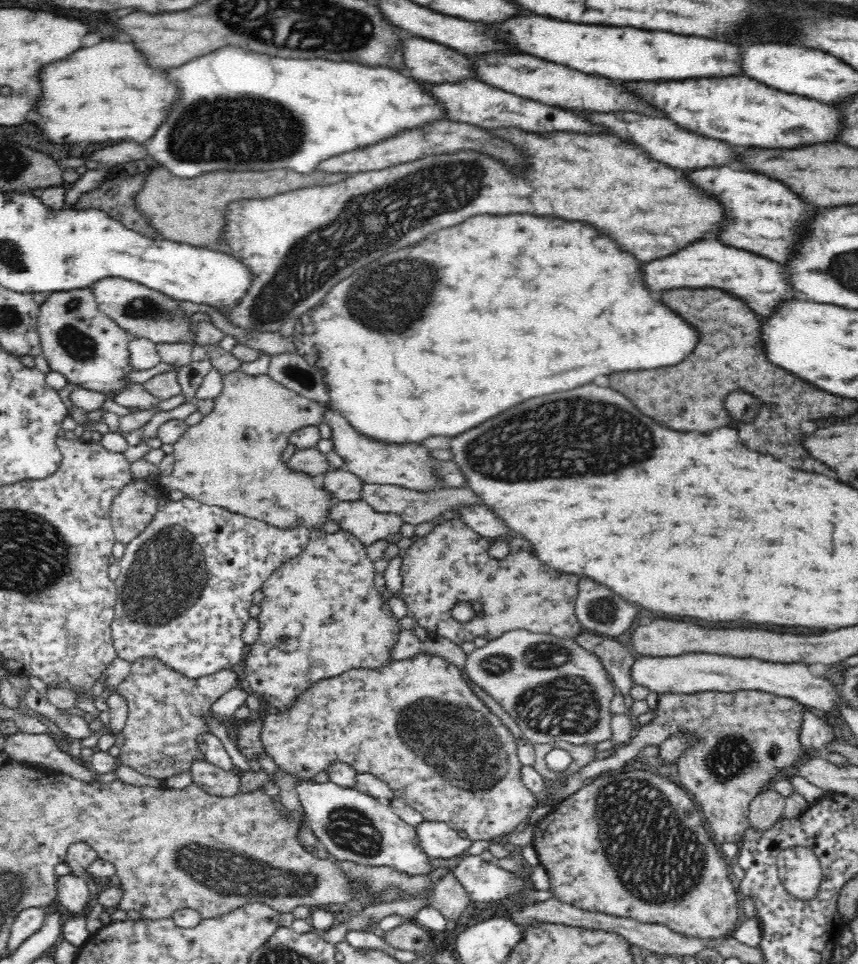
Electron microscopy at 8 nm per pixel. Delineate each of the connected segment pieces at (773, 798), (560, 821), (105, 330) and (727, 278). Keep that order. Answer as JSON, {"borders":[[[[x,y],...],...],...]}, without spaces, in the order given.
{"borders":[[[[771,785],[766,786],[762,791],[754,794],[748,802],[750,821],[754,822],[755,826],[770,826],[782,814],[784,799],[781,792],[772,788]]],[[[631,770],[627,772],[618,773],[615,775],[600,775],[596,776],[596,778],[590,779],[590,784],[586,784],[586,786],[582,786],[577,792],[565,798],[556,808],[552,810],[548,816],[545,816],[540,822],[536,823],[533,826],[534,829],[534,842],[533,846],[539,855],[540,867],[550,876],[551,884],[550,888],[553,887],[555,890],[555,898],[558,898],[564,902],[569,902],[574,906],[580,906],[582,908],[588,908],[590,910],[599,910],[600,912],[605,912],[606,914],[613,914],[616,916],[630,917],[636,919],[640,923],[660,923],[666,925],[668,929],[670,929],[673,933],[680,935],[680,937],[691,938],[692,940],[700,940],[700,941],[712,941],[714,939],[720,938],[726,930],[730,930],[734,924],[736,924],[736,920],[738,920],[738,911],[736,911],[736,904],[738,904],[739,895],[736,892],[736,886],[734,885],[735,881],[733,877],[728,873],[727,866],[724,864],[724,861],[721,858],[721,854],[718,854],[719,846],[716,844],[714,840],[712,840],[708,831],[704,829],[704,826],[700,823],[700,817],[698,817],[698,811],[696,811],[696,804],[688,797],[686,793],[686,789],[678,786],[674,782],[671,782],[669,777],[664,777],[660,775],[660,773],[653,770]]],[[[90,288],[50,293],[39,304],[36,324],[43,355],[52,371],[60,372],[78,387],[101,393],[119,392],[128,386],[122,384],[122,378],[130,371],[126,357],[130,334],[100,310]]],[[[694,240],[686,246],[682,246],[678,252],[672,252],[668,256],[642,262],[640,264],[642,282],[650,290],[666,290],[666,288],[689,288],[689,289],[722,289],[728,296],[742,301],[749,311],[756,315],[765,314],[769,307],[776,302],[776,298],[792,298],[792,289],[784,286],[784,278],[780,278],[780,268],[776,262],[722,246],[716,240]]]]}

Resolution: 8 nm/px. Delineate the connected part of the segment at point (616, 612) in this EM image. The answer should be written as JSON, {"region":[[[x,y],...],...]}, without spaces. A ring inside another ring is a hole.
{"region":[[[588,578],[578,580],[573,608],[579,625],[586,632],[596,632],[600,636],[626,632],[636,616],[636,608],[630,602]]]}

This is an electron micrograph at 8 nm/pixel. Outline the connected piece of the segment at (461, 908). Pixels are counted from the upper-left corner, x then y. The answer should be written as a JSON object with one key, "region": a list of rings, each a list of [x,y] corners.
{"region":[[[451,872],[436,883],[431,893],[428,906],[436,908],[444,916],[446,922],[460,920],[472,904],[466,889]]]}

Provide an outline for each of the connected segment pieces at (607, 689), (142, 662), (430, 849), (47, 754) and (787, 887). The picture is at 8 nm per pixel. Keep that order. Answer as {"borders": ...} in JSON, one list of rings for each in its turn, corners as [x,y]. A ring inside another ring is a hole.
{"borders":[[[[512,630],[507,634],[504,634],[501,638],[493,641],[488,641],[486,646],[482,648],[476,648],[473,652],[467,655],[464,662],[463,672],[471,685],[474,685],[481,692],[488,694],[492,697],[492,700],[496,701],[496,704],[500,705],[500,708],[504,709],[504,712],[508,714],[509,718],[513,719],[513,722],[517,724],[517,729],[521,730],[526,740],[533,746],[539,744],[546,744],[552,741],[554,745],[571,746],[594,746],[596,743],[600,743],[609,740],[610,731],[610,719],[609,706],[612,698],[614,698],[616,688],[609,678],[607,673],[603,670],[596,656],[584,650],[584,648],[576,645],[572,639],[559,639],[554,636],[544,634],[529,634],[524,630]]],[[[140,658],[131,664],[131,674],[118,684],[116,690],[123,694],[128,701],[128,716],[124,729],[116,736],[115,745],[120,748],[120,764],[130,766],[138,772],[161,779],[172,776],[176,772],[188,770],[190,762],[194,758],[203,758],[202,753],[196,747],[195,739],[203,732],[208,731],[203,717],[208,714],[208,706],[226,694],[228,690],[238,684],[238,676],[233,670],[197,678],[195,681],[185,680],[184,677],[176,676],[172,670],[166,669],[160,662]]],[[[422,821],[416,827],[419,844],[430,858],[452,858],[462,854],[472,844],[469,837],[460,837],[458,831],[445,822]]],[[[16,734],[6,735],[4,750],[14,760],[30,761],[46,765],[74,778],[81,778],[84,782],[99,781],[104,777],[97,776],[95,770],[86,769],[82,763],[77,763],[70,755],[64,753],[50,734]]],[[[807,846],[782,848],[776,858],[784,891],[800,901],[811,901],[820,891],[823,870],[816,853]]]]}

